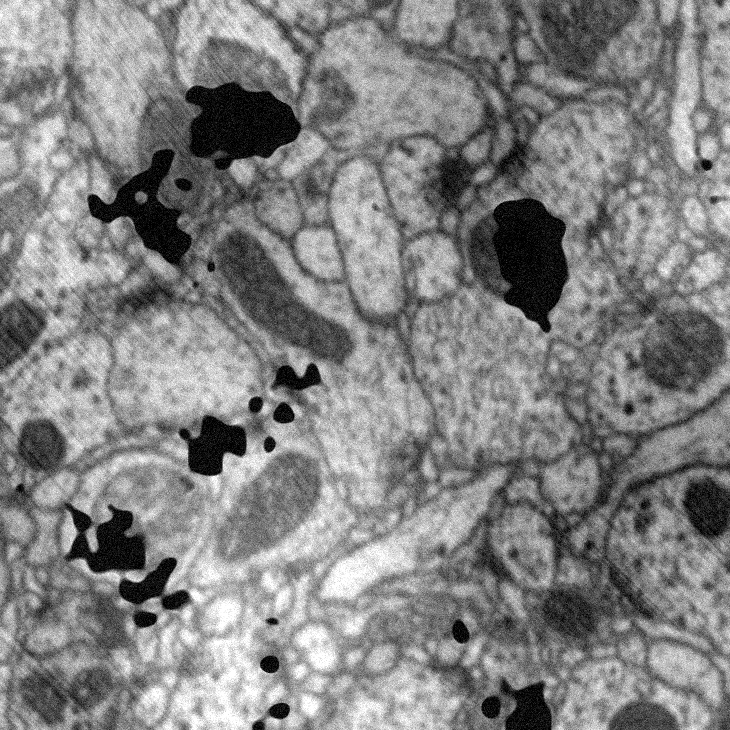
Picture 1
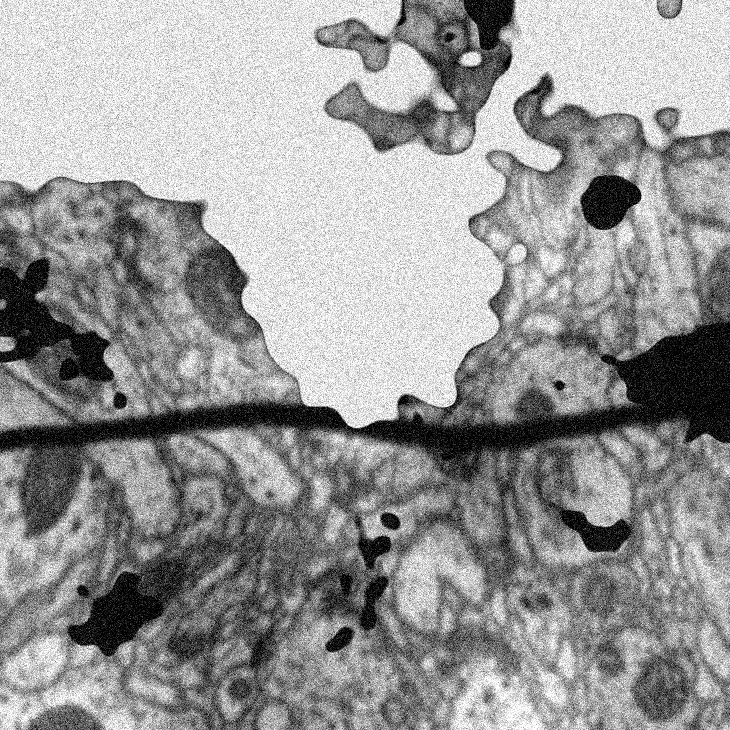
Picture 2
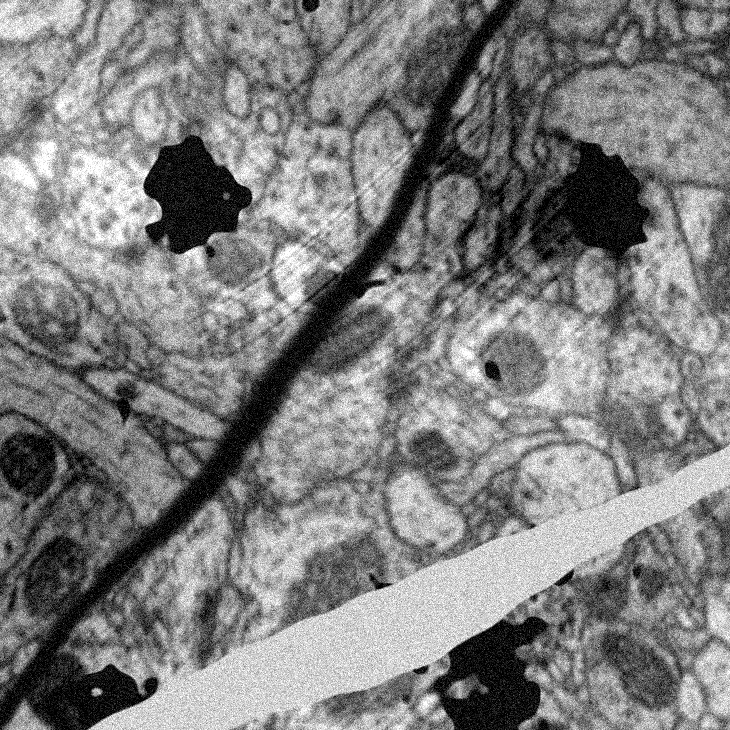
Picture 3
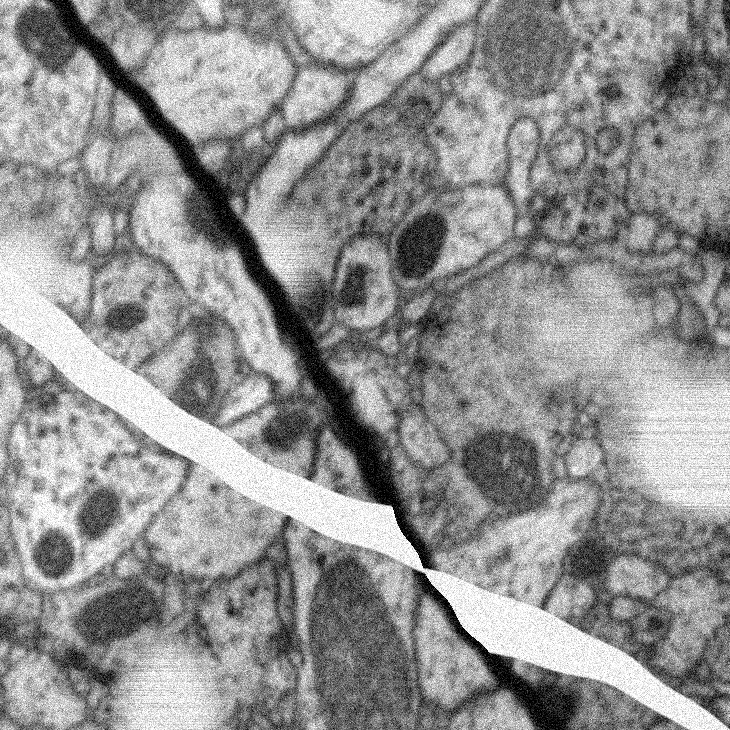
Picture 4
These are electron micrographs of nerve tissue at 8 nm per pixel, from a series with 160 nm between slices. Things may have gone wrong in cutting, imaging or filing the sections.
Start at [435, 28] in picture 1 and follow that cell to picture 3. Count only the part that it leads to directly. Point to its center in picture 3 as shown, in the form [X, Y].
[324, 2]

